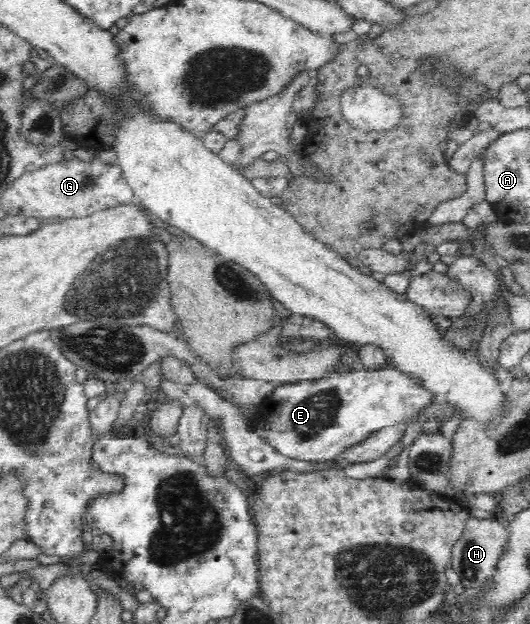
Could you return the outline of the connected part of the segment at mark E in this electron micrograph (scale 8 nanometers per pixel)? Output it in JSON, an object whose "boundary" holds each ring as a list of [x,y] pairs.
{"boundary":[[[388,361],[388,367],[382,369],[382,371],[366,371],[365,369],[358,367],[354,371],[347,373],[346,375],[342,375],[342,376],[332,376],[332,377],[326,377],[326,379],[316,379],[312,381],[306,380],[306,381],[300,381],[298,383],[286,383],[286,384],[276,385],[276,389],[272,391],[271,395],[266,400],[264,400],[262,404],[258,406],[258,413],[254,419],[254,431],[263,439],[263,441],[267,443],[267,445],[272,446],[279,454],[285,455],[286,457],[289,457],[290,459],[298,460],[298,461],[309,461],[309,462],[336,461],[336,459],[340,459],[340,457],[342,457],[342,455],[344,455],[344,453],[346,453],[346,451],[348,451],[350,447],[354,447],[354,445],[358,445],[358,443],[362,443],[364,439],[370,437],[370,434],[373,434],[375,431],[378,431],[379,429],[382,429],[383,427],[390,427],[391,425],[396,425],[399,423],[406,423],[406,422],[414,423],[414,421],[416,421],[416,417],[419,411],[424,406],[427,406],[428,404],[430,404],[432,401],[434,401],[434,397],[431,397],[431,393],[429,393],[429,391],[426,391],[425,389],[423,389],[423,387],[419,385],[419,383],[415,381],[415,379],[411,379],[411,377],[407,377],[405,373],[402,373],[401,371],[394,369],[391,365],[389,365],[389,361]]]}

